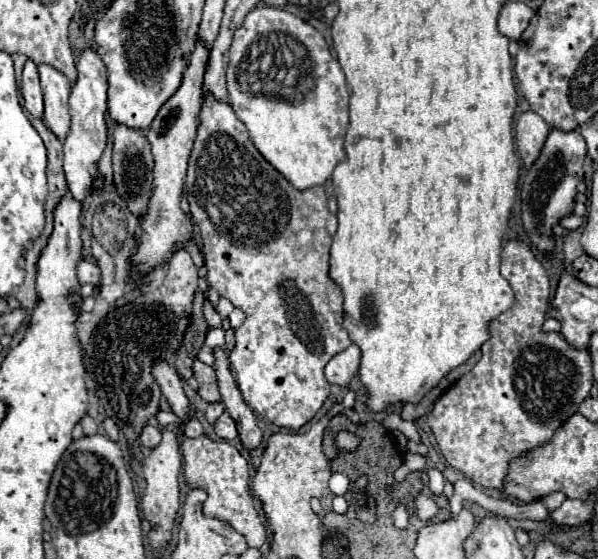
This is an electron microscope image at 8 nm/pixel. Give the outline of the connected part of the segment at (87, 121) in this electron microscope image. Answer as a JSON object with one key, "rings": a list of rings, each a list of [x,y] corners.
{"rings":[[[84,50],[76,62],[78,80],[72,86],[70,96],[70,116],[72,128],[64,142],[64,174],[68,182],[70,194],[84,204],[86,196],[92,194],[92,184],[98,176],[98,160],[108,142],[108,126],[106,126],[106,110],[108,110],[108,80],[106,80],[106,66],[102,64],[100,56],[94,50]]]}

